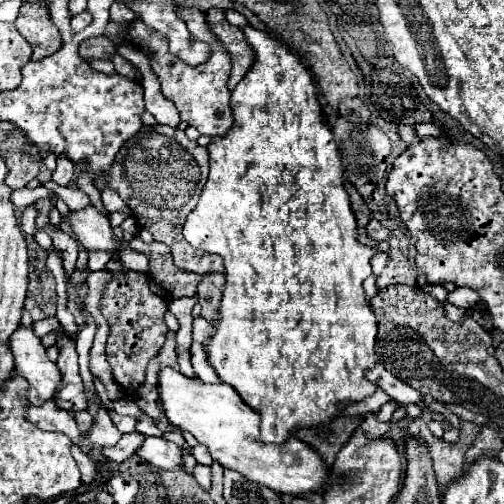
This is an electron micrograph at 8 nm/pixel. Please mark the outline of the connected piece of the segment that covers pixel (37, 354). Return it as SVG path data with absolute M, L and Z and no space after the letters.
M17 327L9 337L9 349L15 357L15 373L27 379L27 399L31 405L41 405L41 401L53 399L57 385L61 383L59 369L49 361L41 339L31 327Z

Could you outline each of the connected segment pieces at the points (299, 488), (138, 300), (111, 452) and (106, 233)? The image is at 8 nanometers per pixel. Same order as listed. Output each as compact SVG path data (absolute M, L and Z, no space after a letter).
M165 367L157 373L157 391L167 419L179 429L189 431L209 449L213 461L221 463L225 469L233 469L245 475L249 481L267 485L269 489L291 497L301 497L303 493L317 491L329 483L331 471L327 471L319 455L297 437L285 445L257 443L261 421L257 413L253 413L253 409L241 401L239 393L235 393L231 385L211 385L201 379L189 379L177 369Z
M111 259L105 265L105 271L113 275L111 281L103 287L101 295L101 313L111 325L105 353L117 385L125 393L129 393L129 371L145 371L149 359L157 355L157 351L165 343L165 335L169 331L163 321L167 313L167 303L151 293L145 273L127 269L117 259Z
M127 433L121 437L121 441L115 445L115 447L105 447L103 449L103 455L109 459L109 461L115 461L115 463L123 463L125 459L129 459L131 455L135 455L137 451L137 445L141 445L141 441L145 439L145 435L141 433Z
M85 207L81 211L69 211L67 223L71 225L75 237L81 241L81 245L87 251L103 249L111 255L117 251L119 243L113 239L113 229L109 225L109 219L99 213L95 207Z

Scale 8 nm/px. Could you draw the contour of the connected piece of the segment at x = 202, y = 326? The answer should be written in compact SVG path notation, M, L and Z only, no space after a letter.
M203 317L193 319L193 341L205 343L207 337L209 337L209 333L211 333L211 325L209 325L209 321L205 321Z

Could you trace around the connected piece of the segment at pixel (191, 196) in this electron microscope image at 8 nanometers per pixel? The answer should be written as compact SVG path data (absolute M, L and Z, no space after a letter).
M167 125L143 127L141 133L125 145L123 153L117 157L109 173L97 177L97 187L107 181L109 187L117 191L125 205L131 209L141 229L147 229L153 239L165 245L169 241L177 267L199 275L209 271L223 273L223 259L219 255L191 247L181 233L187 215L199 201L199 195L207 181L207 171L207 149L197 141L191 141L185 131Z

